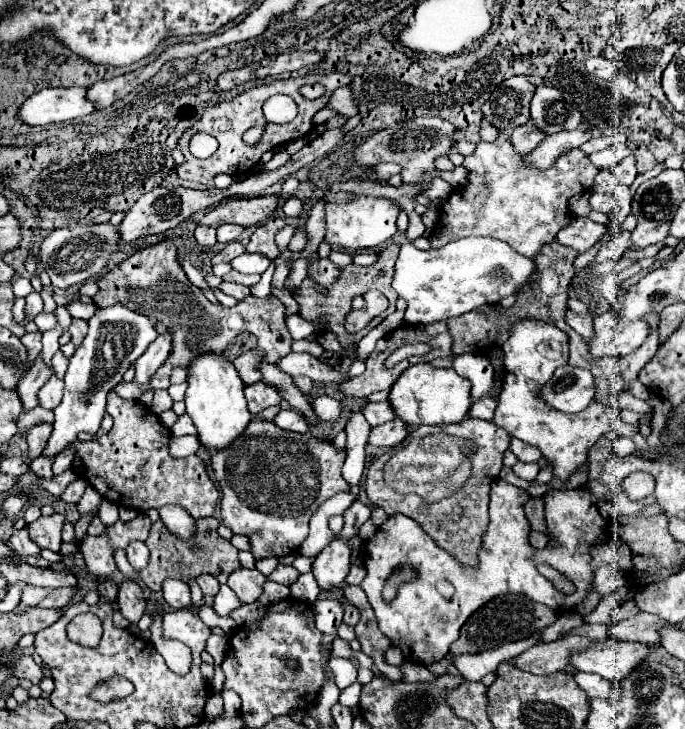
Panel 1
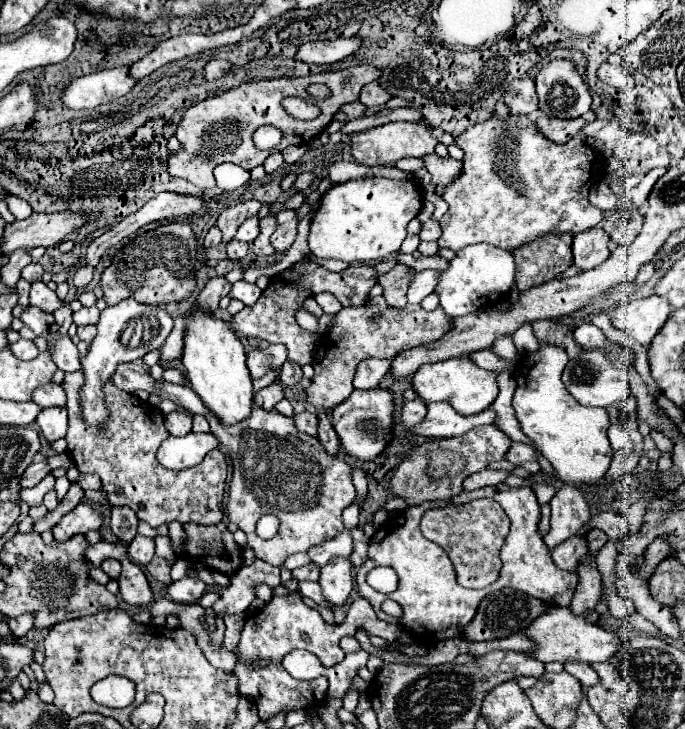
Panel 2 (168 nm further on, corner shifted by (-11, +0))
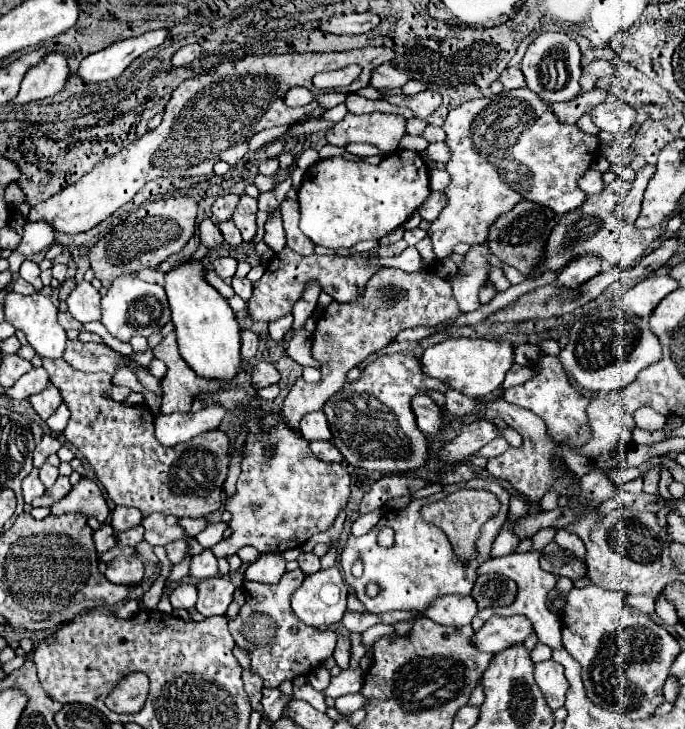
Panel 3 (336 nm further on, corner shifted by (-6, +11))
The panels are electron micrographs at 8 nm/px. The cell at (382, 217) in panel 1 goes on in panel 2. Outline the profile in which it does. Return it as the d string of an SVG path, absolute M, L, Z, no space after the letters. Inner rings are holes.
M356 178L332 184L332 188L322 194L320 206L310 222L310 252L318 258L336 258L348 264L384 260L400 250L408 234L406 226L418 216L422 202L422 186L416 178Z

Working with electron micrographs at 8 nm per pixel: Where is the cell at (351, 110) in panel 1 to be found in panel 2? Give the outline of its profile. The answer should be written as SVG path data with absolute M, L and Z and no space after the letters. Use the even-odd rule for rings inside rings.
M378 82L366 84L366 86L362 88L362 94L360 94L360 102L366 104L368 108L370 108L370 106L382 106L382 104L386 104L390 98L392 98L392 94L390 94L390 92L384 92L384 88L380 88Z

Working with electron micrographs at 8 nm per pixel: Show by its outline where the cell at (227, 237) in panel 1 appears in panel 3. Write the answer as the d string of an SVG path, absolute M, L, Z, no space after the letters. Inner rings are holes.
M241 195L241 201L237 203L233 221L241 229L243 241L253 241L253 237L255 237L255 229L257 229L255 215L257 215L257 199L253 199L249 195Z

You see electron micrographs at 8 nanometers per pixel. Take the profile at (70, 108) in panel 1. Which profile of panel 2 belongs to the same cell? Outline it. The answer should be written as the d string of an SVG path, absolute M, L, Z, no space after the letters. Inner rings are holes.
M130 66L122 68L106 68L100 72L92 72L88 76L72 80L72 84L66 88L62 102L72 108L94 108L100 104L108 104L124 94L128 94L136 80L128 76Z

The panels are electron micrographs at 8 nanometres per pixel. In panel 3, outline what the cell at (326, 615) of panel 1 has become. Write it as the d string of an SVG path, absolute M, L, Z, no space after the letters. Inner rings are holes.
M319 667L315 673L309 673L309 683L315 691L323 691L331 681L331 671L325 667Z

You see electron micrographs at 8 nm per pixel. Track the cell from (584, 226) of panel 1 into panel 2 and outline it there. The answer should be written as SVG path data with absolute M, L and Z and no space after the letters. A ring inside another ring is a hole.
M592 228L574 236L572 262L580 270L592 270L610 256L610 236L602 228Z

